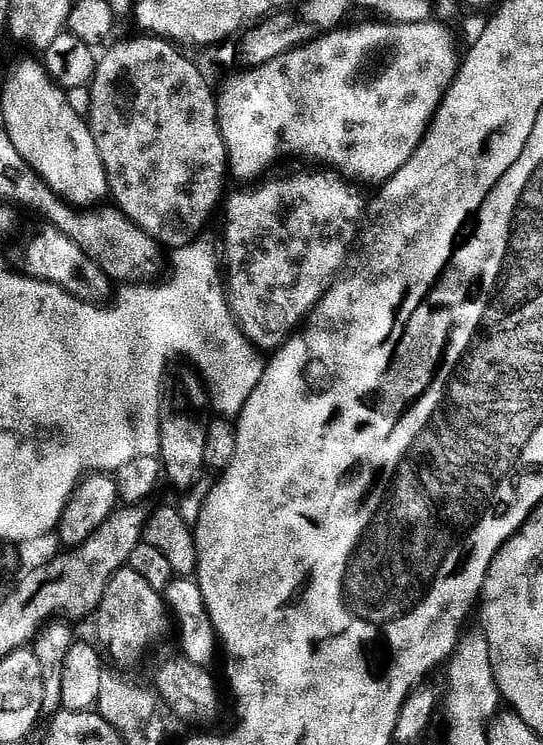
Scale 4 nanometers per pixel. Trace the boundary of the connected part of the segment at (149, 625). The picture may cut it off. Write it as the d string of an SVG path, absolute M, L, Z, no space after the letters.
M125 566L118 570L118 574L114 574L114 578L110 578L110 586L106 586L106 594L95 613L95 620L95 639L102 645L103 651L112 655L114 663L132 668L139 662L140 655L147 650L148 643L163 634L168 620L170 624L170 609L165 597L155 592L150 582L142 578L142 574Z

